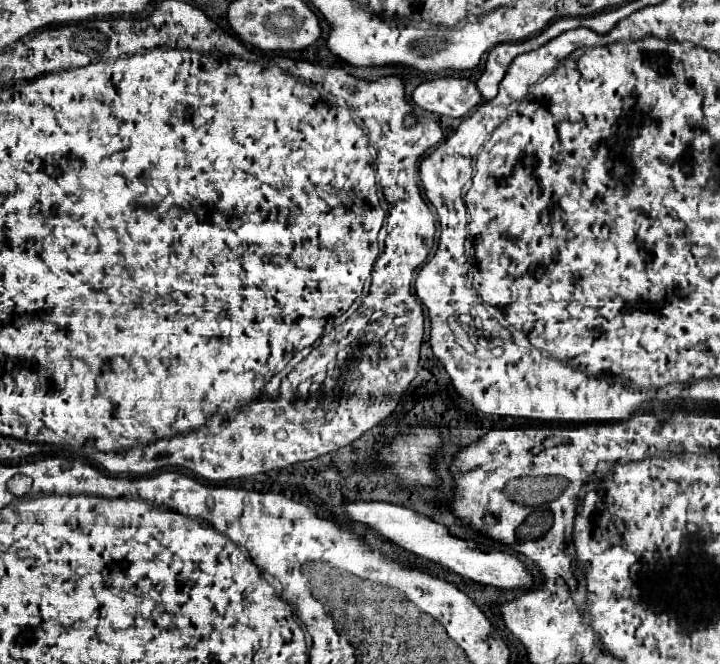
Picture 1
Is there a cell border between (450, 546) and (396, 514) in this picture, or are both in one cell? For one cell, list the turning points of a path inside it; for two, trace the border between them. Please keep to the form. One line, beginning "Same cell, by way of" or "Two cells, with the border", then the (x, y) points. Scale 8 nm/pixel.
Same cell, by way of (424, 535)

